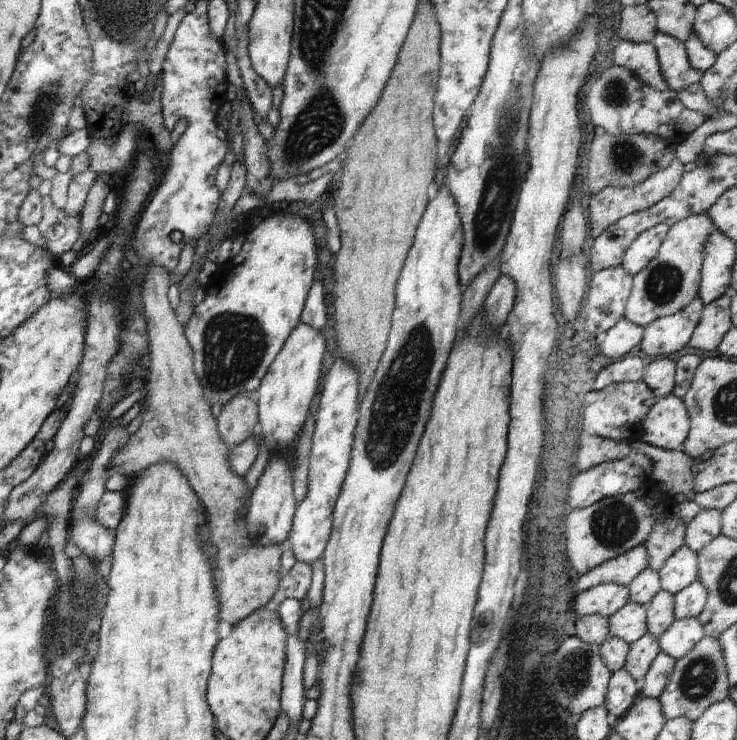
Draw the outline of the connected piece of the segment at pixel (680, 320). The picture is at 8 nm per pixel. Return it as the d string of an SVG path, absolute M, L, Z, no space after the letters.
M696 296L684 310L650 322L644 327L639 348L654 358L676 354L690 342L704 307L700 297Z

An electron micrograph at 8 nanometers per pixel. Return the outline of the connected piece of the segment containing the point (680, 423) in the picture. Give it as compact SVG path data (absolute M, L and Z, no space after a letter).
M672 393L657 399L642 426L642 442L664 450L682 451L691 422L683 400Z

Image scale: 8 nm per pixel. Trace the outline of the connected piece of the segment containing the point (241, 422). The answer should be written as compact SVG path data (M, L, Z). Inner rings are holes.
M251 393L238 394L234 398L230 398L226 404L223 405L222 411L217 418L218 432L220 438L226 442L226 446L238 446L250 438L258 427L258 408L257 403L251 399Z

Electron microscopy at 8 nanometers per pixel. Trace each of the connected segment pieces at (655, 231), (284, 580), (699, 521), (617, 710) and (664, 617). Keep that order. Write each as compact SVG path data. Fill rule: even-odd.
M657 224L638 235L634 242L626 249L622 261L622 268L634 276L642 272L658 254L658 249L662 241L668 234L669 226L667 224Z
M296 561L288 574L280 579L280 588L266 608L276 610L278 604L286 598L302 600L308 594L308 589L312 583L312 569L311 564Z
M702 510L688 524L685 532L685 545L698 552L706 544L721 535L721 512L718 510Z
M620 669L611 673L605 707L610 714L614 714L619 719L634 704L640 696L641 683L634 680L627 670Z
M660 589L647 607L648 634L659 639L674 622L674 595Z

